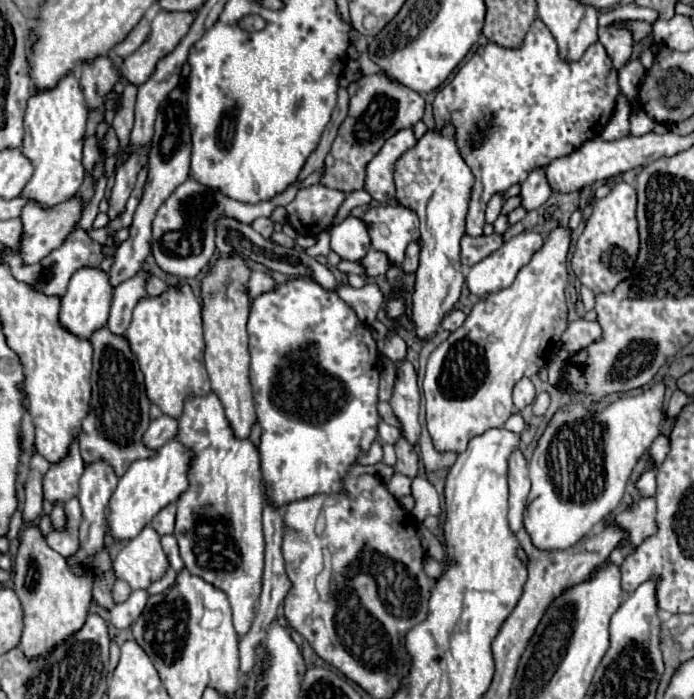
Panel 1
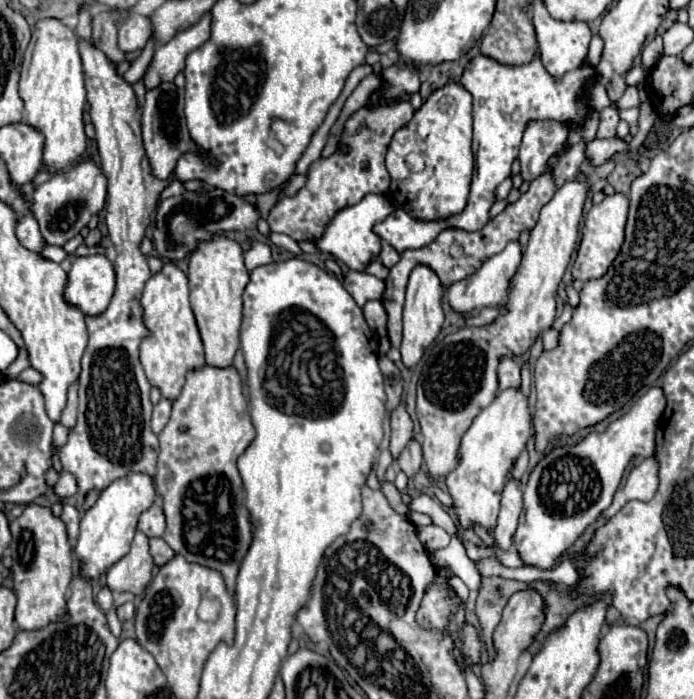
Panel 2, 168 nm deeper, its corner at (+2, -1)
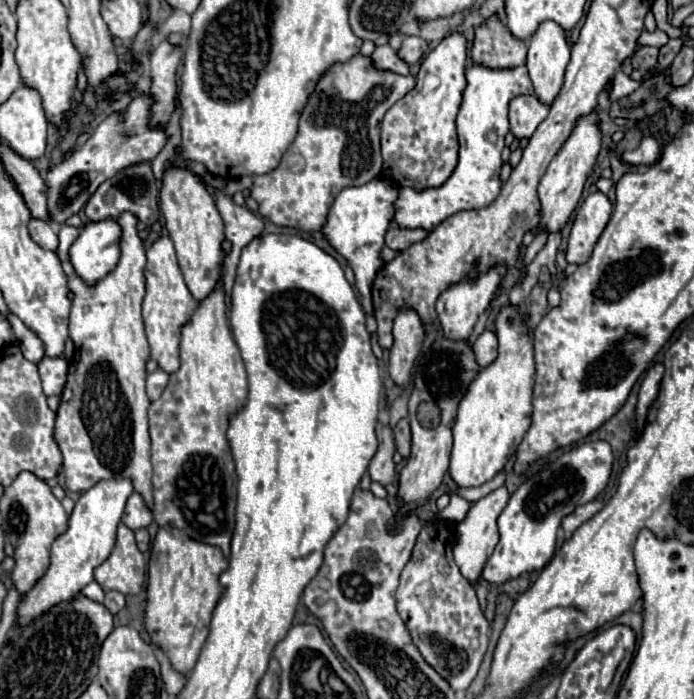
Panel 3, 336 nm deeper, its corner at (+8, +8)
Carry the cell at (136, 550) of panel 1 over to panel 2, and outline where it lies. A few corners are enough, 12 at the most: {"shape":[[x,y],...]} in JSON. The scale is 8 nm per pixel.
{"shape":[[150,538],[108,568],[106,586],[140,596],[152,580]]}

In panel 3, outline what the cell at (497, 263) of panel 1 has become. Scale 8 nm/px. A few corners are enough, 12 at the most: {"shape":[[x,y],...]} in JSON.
{"shape":[[504,267],[448,287],[436,301],[444,337],[468,339]]}

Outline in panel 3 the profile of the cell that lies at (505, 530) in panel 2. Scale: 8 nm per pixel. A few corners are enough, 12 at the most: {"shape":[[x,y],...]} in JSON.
{"shape":[[506,487],[472,503],[456,527],[454,561],[476,585],[498,543]]}

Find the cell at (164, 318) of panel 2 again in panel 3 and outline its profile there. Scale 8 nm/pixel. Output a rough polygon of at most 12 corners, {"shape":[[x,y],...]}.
{"shape":[[174,243],[146,251],[144,325],[152,359],[180,367],[192,307]]}

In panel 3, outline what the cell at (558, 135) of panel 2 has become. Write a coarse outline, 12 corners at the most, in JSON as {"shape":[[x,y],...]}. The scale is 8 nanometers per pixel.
{"shape":[[534,95],[510,101],[510,131],[532,137],[548,107]]}

